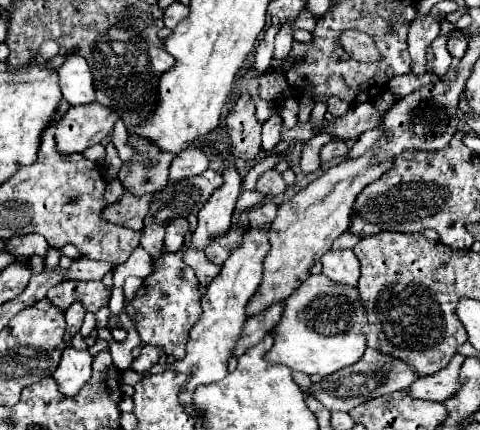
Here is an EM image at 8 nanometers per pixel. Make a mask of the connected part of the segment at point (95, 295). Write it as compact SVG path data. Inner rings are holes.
M61 282L53 286L47 292L47 300L61 308L67 310L73 302L81 302L89 312L97 312L101 306L107 306L111 298L111 288L107 288L103 282Z

